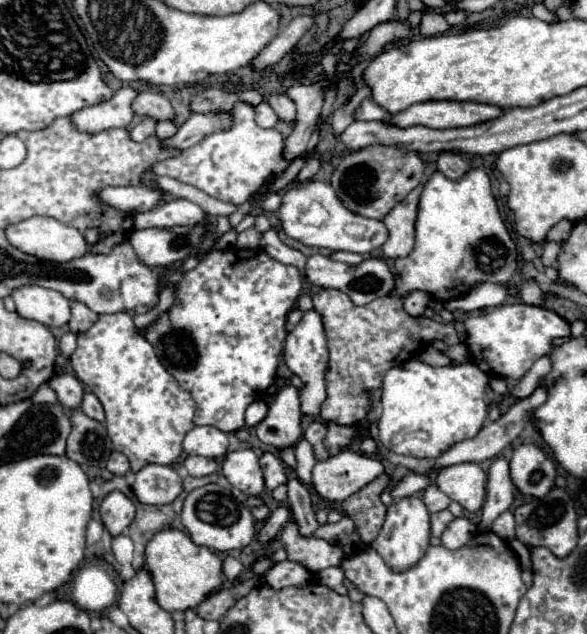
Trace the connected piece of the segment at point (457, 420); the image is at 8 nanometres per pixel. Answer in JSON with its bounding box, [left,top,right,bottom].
[379,361,489,459]

